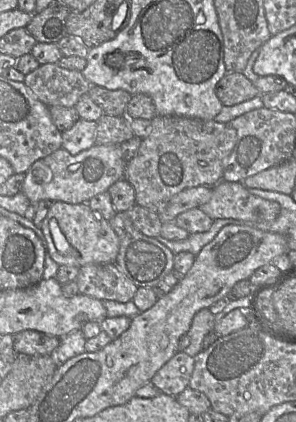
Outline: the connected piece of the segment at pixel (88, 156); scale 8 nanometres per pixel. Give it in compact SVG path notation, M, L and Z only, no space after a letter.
M94 144L77 155L59 148L30 166L25 173L21 191L31 203L38 203L41 200L69 204L88 203L92 197L107 191L112 184L123 178L126 163L117 144Z

